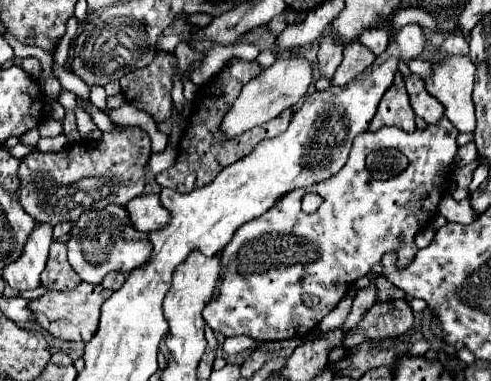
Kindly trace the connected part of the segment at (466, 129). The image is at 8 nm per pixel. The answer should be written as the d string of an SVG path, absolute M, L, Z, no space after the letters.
M429 47L423 55L423 61L429 61L433 65L433 73L429 77L425 77L425 89L445 107L445 117L459 129L459 133L471 133L475 129L475 109L473 109L473 99L471 99L471 91L473 91L473 77L475 77L475 69L473 69L473 61L469 61L469 57L461 57L461 55L445 55L445 59L439 59L439 49Z

